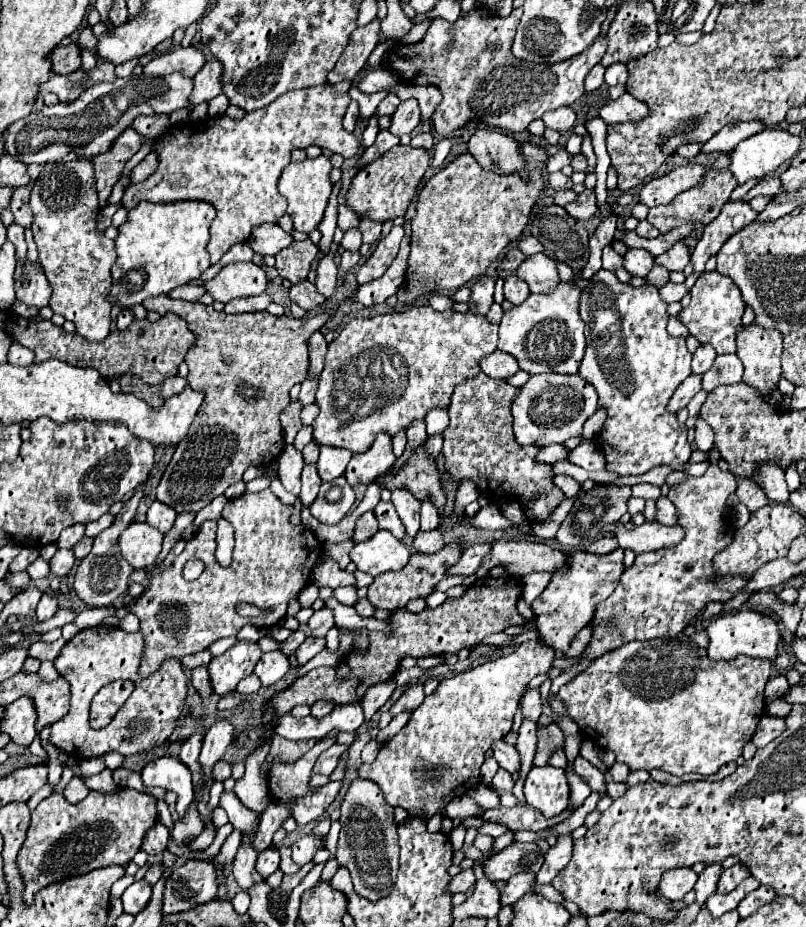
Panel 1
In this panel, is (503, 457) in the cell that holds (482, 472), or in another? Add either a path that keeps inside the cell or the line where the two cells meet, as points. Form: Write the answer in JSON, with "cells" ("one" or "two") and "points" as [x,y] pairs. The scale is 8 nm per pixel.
{"cells":"one","points":[[488,475],[498,473]]}

